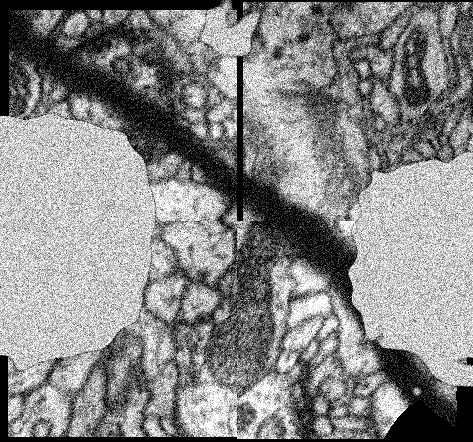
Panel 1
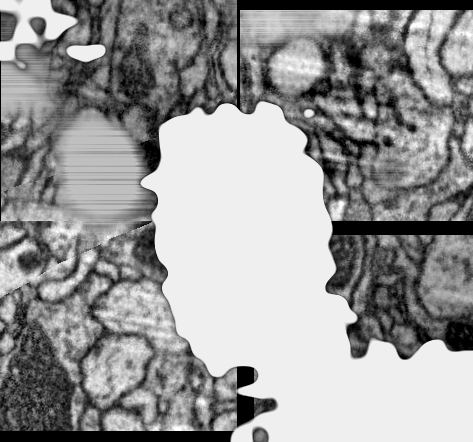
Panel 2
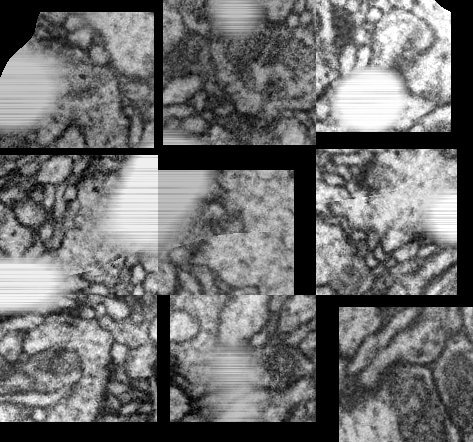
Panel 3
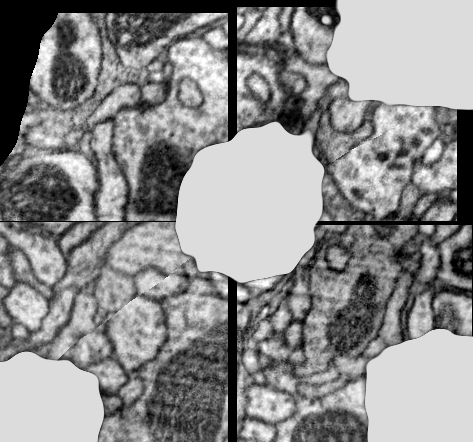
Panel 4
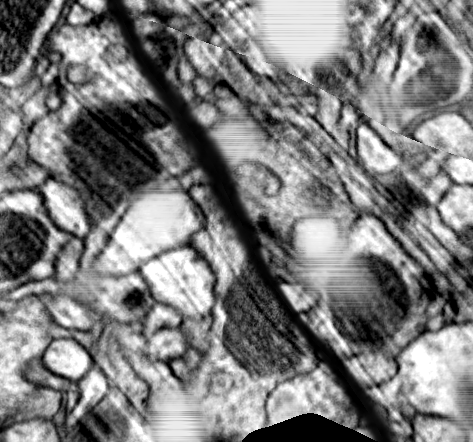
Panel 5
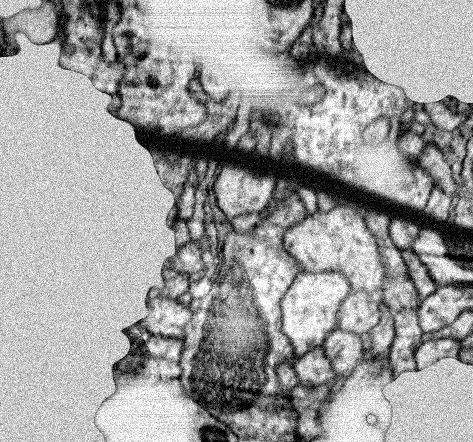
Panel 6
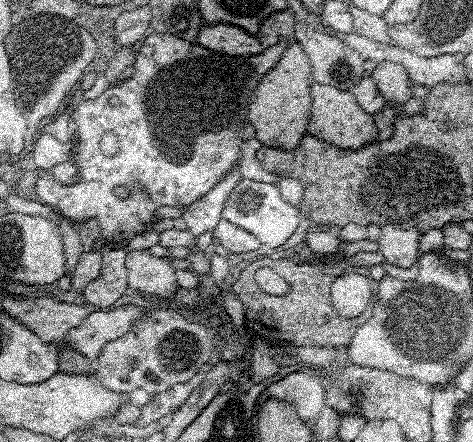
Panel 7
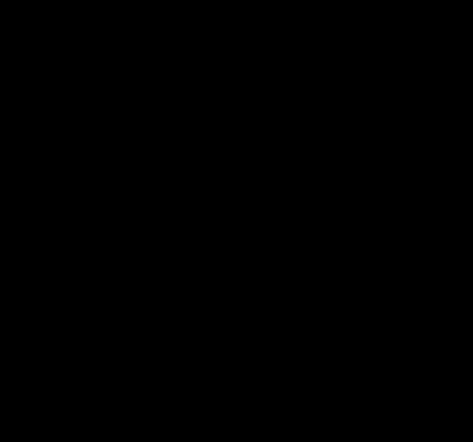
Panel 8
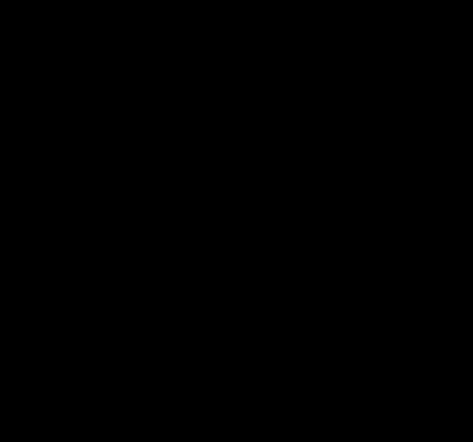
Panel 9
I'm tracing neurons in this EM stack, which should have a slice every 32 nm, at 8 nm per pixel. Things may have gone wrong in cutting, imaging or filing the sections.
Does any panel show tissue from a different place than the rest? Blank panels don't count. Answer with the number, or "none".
3

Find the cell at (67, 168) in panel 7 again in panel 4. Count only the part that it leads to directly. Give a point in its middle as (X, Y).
(266, 31)

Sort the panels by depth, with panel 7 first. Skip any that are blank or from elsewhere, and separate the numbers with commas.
7, 5, 2, 4, 6, 1

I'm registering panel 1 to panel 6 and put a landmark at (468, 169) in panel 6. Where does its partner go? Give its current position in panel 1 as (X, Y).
(31, 86)

